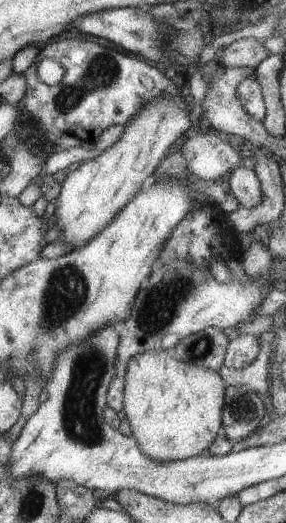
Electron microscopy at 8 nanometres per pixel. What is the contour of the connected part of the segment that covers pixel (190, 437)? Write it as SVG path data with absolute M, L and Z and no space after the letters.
M147 351L127 363L124 414L142 454L160 462L206 453L223 434L222 407L227 384L218 371L183 363L166 351Z

